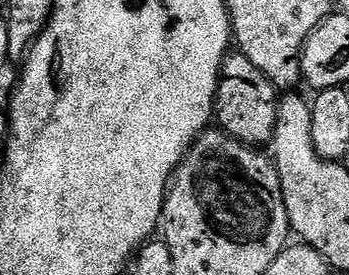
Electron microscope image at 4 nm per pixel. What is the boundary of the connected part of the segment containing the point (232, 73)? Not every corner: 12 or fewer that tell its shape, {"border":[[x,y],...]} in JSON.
{"border":[[247,56],[223,60],[216,120],[269,145],[279,89]]}

